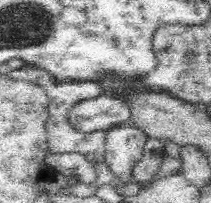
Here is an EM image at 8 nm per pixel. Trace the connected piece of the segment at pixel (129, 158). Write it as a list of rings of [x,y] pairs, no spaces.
[[[134,125],[115,126],[105,139],[104,162],[114,174],[113,184],[134,181],[133,169],[141,160],[146,134]]]

